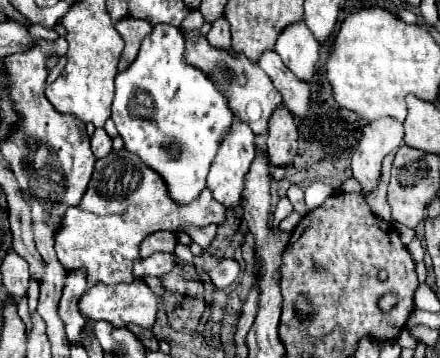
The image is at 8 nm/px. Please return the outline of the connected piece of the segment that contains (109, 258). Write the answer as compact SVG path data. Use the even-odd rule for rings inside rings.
M125 149L121 151L111 151L107 157L95 161L93 169L93 179L87 185L87 193L81 197L81 203L77 207L69 207L61 219L61 229L55 233L55 253L63 269L75 271L83 269L87 273L87 283L121 283L121 281L131 281L131 271L133 263L139 259L139 243L155 233L155 231L173 231L177 233L181 225L195 225L203 227L209 223L223 223L225 209L211 197L211 191L205 189L191 205L175 205L171 199L167 199L167 189L163 189L163 181L159 181L159 175L151 173L143 161L139 161L135 155L127 153Z

